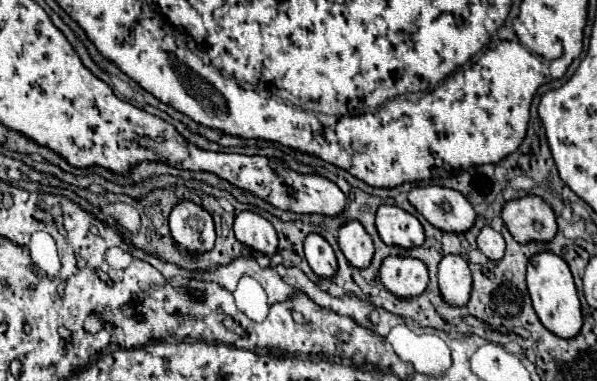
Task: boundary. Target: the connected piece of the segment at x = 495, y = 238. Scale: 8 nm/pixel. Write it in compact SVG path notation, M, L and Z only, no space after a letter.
M489 225L481 229L481 233L477 237L477 247L491 261L501 261L505 257L505 239L499 231L491 229Z

